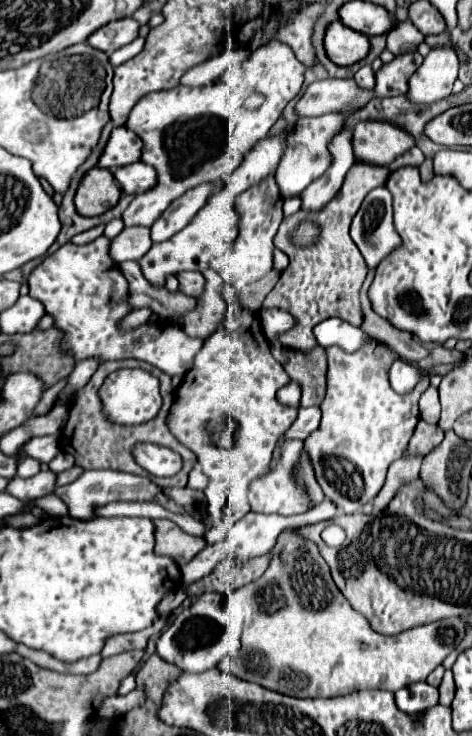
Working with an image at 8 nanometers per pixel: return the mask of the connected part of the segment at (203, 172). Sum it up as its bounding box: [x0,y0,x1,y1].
[123,40,305,226]

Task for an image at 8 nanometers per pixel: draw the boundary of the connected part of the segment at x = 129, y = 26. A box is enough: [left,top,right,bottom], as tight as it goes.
[87,18,139,54]

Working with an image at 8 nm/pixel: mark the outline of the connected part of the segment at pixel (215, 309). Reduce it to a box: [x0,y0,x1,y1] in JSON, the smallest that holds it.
[179,294,227,340]

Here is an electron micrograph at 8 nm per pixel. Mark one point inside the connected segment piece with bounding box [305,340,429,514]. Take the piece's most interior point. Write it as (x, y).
(366, 425)

